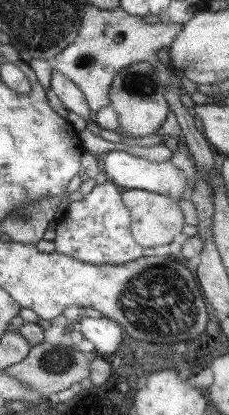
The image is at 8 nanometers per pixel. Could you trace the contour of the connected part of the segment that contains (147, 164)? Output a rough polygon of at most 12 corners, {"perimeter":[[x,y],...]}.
{"perimeter":[[121,149],[101,159],[106,180],[177,200],[188,189],[168,161]]}

